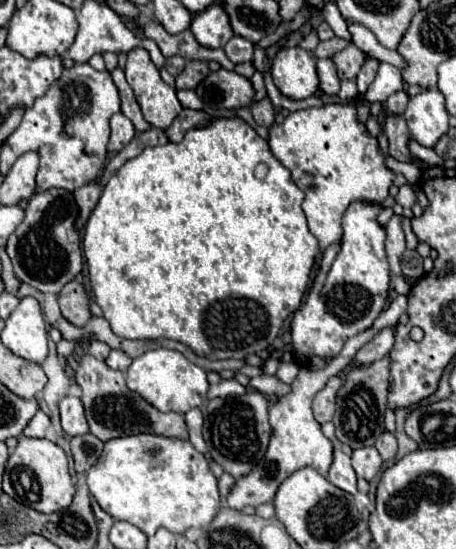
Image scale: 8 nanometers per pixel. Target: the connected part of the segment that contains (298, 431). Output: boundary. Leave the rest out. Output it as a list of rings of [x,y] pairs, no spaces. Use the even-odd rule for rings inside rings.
[[[397,296],[391,306],[387,310],[381,312],[381,316],[375,320],[375,324],[353,336],[353,340],[347,340],[347,344],[343,346],[343,350],[325,366],[325,370],[313,370],[313,368],[301,368],[297,378],[291,384],[291,392],[281,396],[275,404],[269,406],[269,418],[271,418],[271,440],[267,446],[267,452],[263,456],[263,460],[253,466],[253,470],[247,476],[241,476],[235,480],[229,496],[227,496],[227,504],[229,508],[235,510],[243,510],[245,506],[261,506],[261,504],[271,504],[275,498],[275,492],[279,488],[279,484],[293,474],[299,468],[311,466],[315,468],[321,476],[327,476],[327,470],[331,466],[333,460],[333,444],[329,438],[325,438],[325,434],[321,432],[321,424],[317,424],[317,420],[313,420],[313,412],[311,412],[311,400],[313,396],[325,388],[329,376],[339,374],[341,370],[345,370],[349,366],[349,360],[355,356],[355,352],[365,346],[381,328],[389,326],[389,324],[397,324],[399,316],[407,310],[407,296]]]

